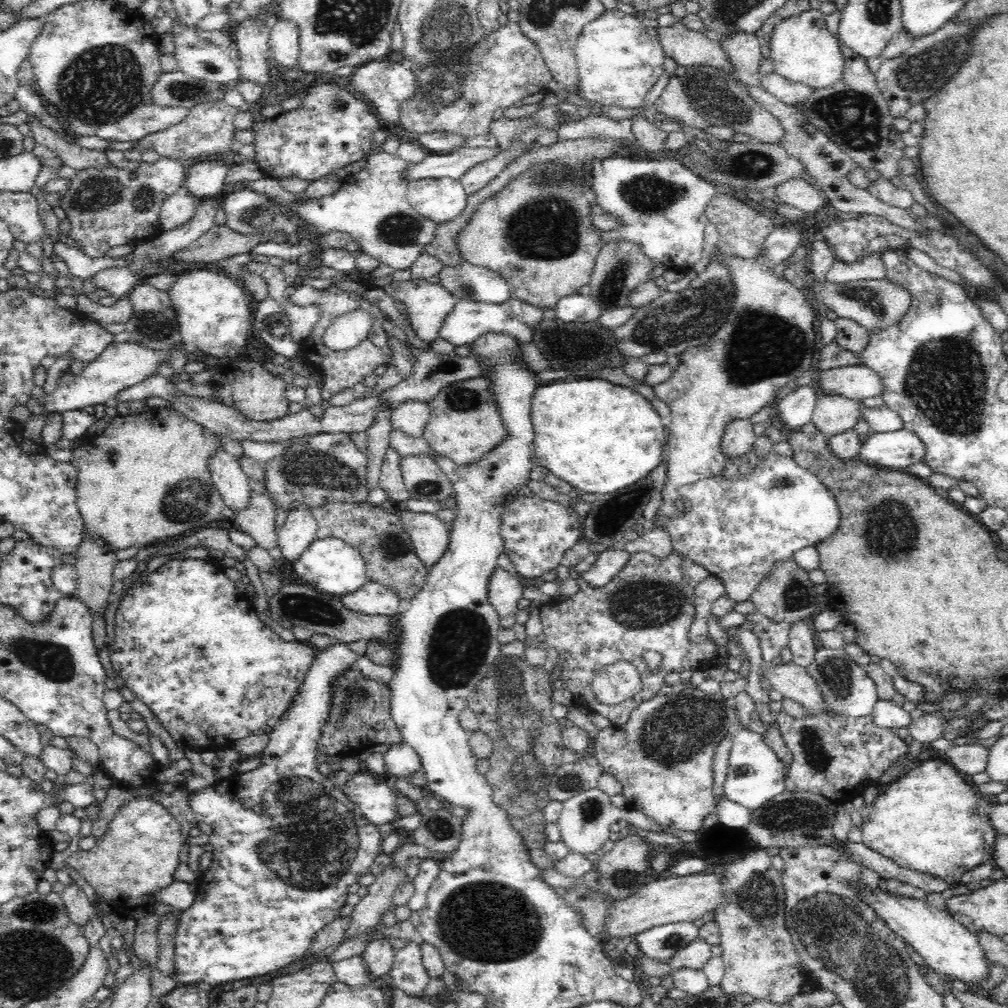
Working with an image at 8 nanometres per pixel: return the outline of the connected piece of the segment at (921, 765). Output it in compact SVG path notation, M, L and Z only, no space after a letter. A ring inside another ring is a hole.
M942 757L916 762L893 780L864 811L862 843L872 851L893 860L901 867L935 876L951 887L960 884L961 876L980 864L994 863L993 853L984 840L983 816L970 784Z

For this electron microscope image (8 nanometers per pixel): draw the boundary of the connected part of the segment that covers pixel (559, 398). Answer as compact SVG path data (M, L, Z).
M553 380L544 384L539 384L538 388L533 392L531 400L531 415L533 424L533 431L535 437L533 438L533 449L536 455L536 462L543 467L546 467L550 473L569 482L573 488L578 488L582 492L588 494L606 494L622 490L622 488L630 487L636 484L642 478L646 478L660 462L662 462L664 454L664 446L667 446L666 436L664 435L664 424L660 414L654 409L650 400L642 397L640 393L635 391L632 387L617 385L606 380Z

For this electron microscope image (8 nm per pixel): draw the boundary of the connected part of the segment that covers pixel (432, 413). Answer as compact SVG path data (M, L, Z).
M486 377L461 380L445 386L436 394L429 404L429 421L422 437L439 456L453 460L458 466L474 464L482 459L484 454L492 452L498 444L502 444L508 438L508 431L504 427L502 417L496 403L496 398L491 390L491 384Z

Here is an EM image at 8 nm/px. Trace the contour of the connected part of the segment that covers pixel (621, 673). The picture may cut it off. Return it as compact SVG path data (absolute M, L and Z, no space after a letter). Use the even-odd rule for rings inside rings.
M616 661L595 674L591 688L598 703L615 706L641 692L642 677L630 662Z

